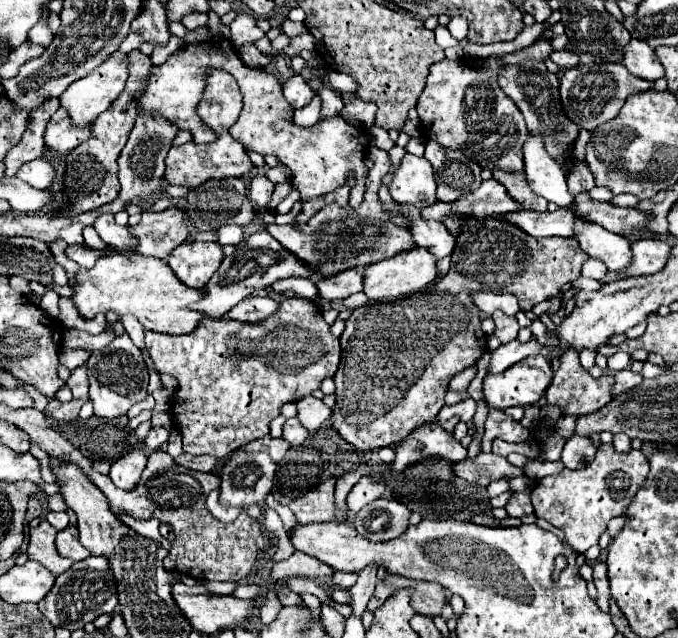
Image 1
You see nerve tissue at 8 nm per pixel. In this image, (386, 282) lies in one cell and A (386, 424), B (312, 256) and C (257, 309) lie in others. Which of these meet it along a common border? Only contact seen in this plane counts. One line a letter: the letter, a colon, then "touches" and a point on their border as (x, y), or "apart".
A: touches (405, 296)
B: touches (389, 258)
C: apart

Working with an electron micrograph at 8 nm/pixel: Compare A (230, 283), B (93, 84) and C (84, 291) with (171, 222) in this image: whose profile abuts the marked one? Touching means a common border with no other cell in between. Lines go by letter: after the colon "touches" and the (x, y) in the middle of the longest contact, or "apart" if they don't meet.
A: apart
B: apart
C: touches (150, 255)

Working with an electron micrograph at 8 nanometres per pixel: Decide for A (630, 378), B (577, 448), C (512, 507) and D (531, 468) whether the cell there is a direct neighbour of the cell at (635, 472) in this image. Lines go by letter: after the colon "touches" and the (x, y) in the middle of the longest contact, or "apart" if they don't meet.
A: apart
B: touches (583, 467)
C: touches (531, 503)
D: touches (550, 474)

